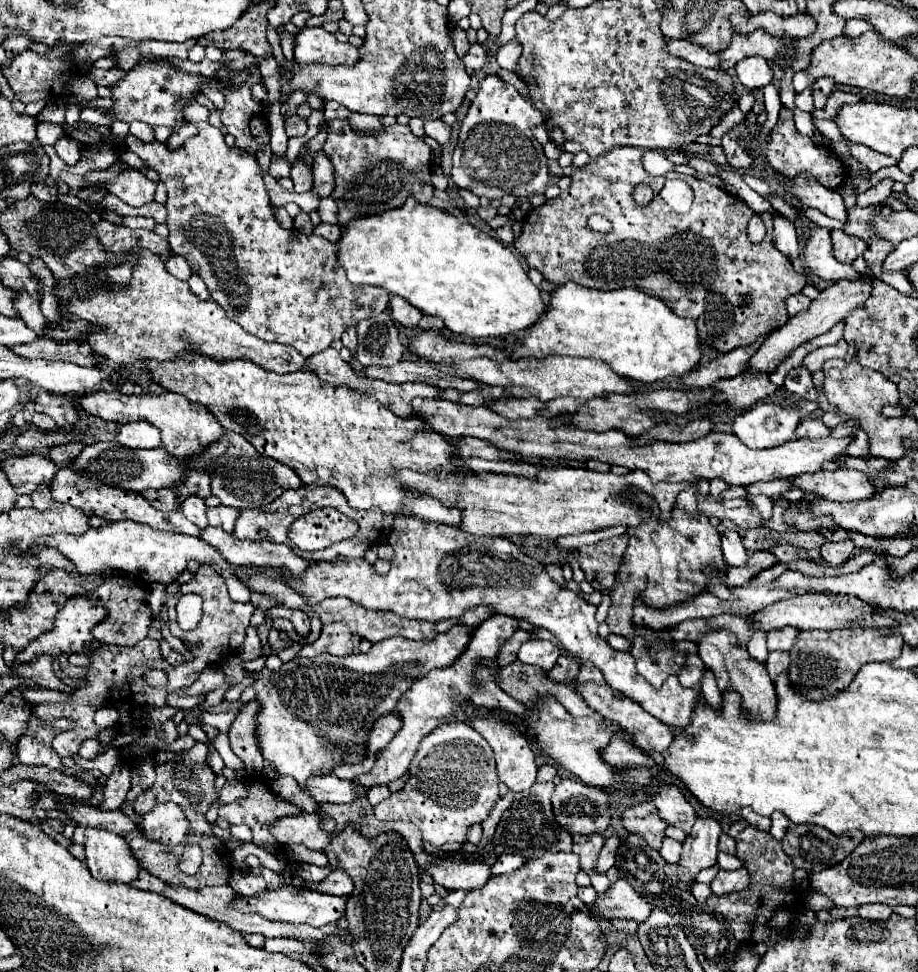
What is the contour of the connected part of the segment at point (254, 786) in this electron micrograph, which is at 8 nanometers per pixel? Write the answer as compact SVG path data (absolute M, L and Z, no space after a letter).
M248 778L248 780L244 782L244 788L246 788L248 796L246 796L246 798L238 798L236 802L232 802L231 804L226 804L224 808L218 810L218 816L226 818L230 824L246 824L246 826L250 826L250 830L252 830L252 834L254 834L254 844L256 844L256 846L264 848L266 844L272 844L272 846L278 846L280 852L282 852L282 846L280 846L280 844L274 840L274 836L270 834L270 828L272 828L280 818L284 818L284 816L296 816L296 814L300 814L302 810L300 810L290 798L284 798L282 794L274 792L266 780L250 780L250 778Z

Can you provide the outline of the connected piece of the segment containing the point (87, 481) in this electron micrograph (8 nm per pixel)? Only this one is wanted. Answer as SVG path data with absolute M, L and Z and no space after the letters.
M62 464L62 470L56 474L56 478L52 480L50 488L52 488L52 498L56 502L64 502L76 508L82 508L82 512L86 516L102 516L110 522L114 520L124 520L130 518L134 522L142 522L148 524L156 530L168 530L168 532L182 532L188 536L200 536L200 528L196 524L192 524L190 520L184 518L184 514L180 510L176 512L160 512L156 508L152 508L140 494L132 494L132 490L120 490L120 488L112 488L112 486L104 486L92 478L84 478L84 474L76 474L72 472L72 464Z

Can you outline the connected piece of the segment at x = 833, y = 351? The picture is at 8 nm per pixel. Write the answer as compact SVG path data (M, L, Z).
M840 340L836 346L822 346L814 352L810 352L806 358L804 358L804 366L810 370L810 372L818 372L822 370L822 364L830 358L844 358L846 356L846 350L848 350L848 344L846 340Z

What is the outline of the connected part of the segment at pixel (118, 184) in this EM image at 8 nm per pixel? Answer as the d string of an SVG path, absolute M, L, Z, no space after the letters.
M130 168L120 170L114 176L114 180L106 182L106 186L110 194L118 196L128 206L144 206L152 202L156 190L156 182L146 178L140 170L130 170Z

